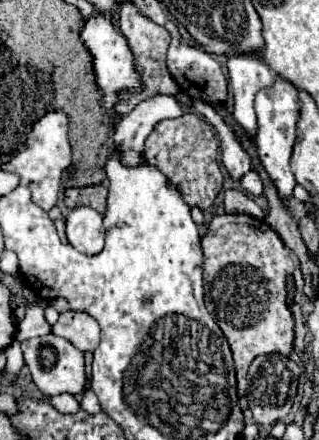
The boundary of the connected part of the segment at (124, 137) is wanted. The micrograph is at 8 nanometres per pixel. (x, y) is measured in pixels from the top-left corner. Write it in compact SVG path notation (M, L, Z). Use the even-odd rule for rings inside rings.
M155 95L141 101L129 115L125 115L115 129L113 145L121 151L121 161L125 165L139 165L143 143L155 125L163 119L181 117L183 109L173 95Z

